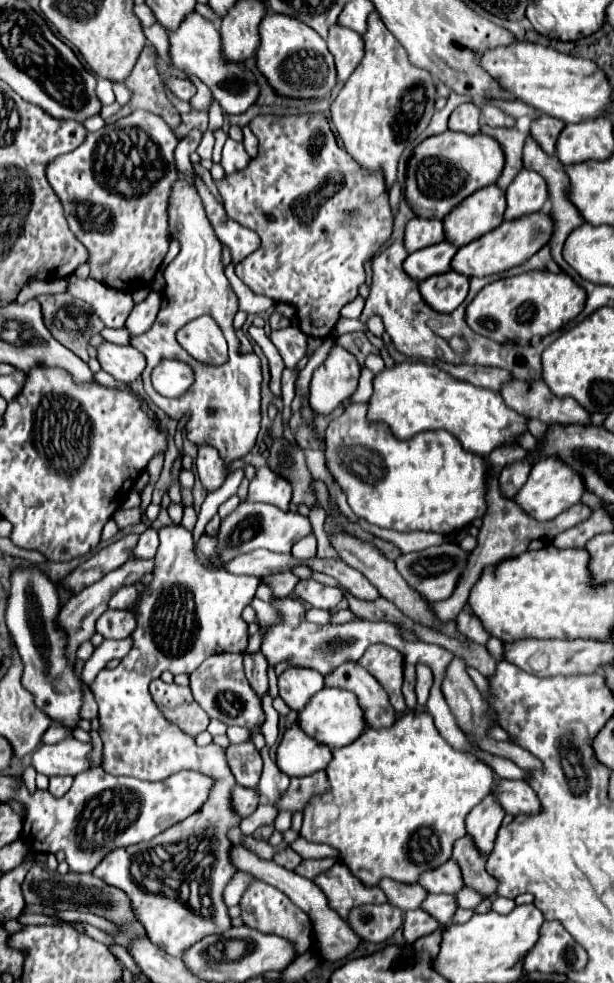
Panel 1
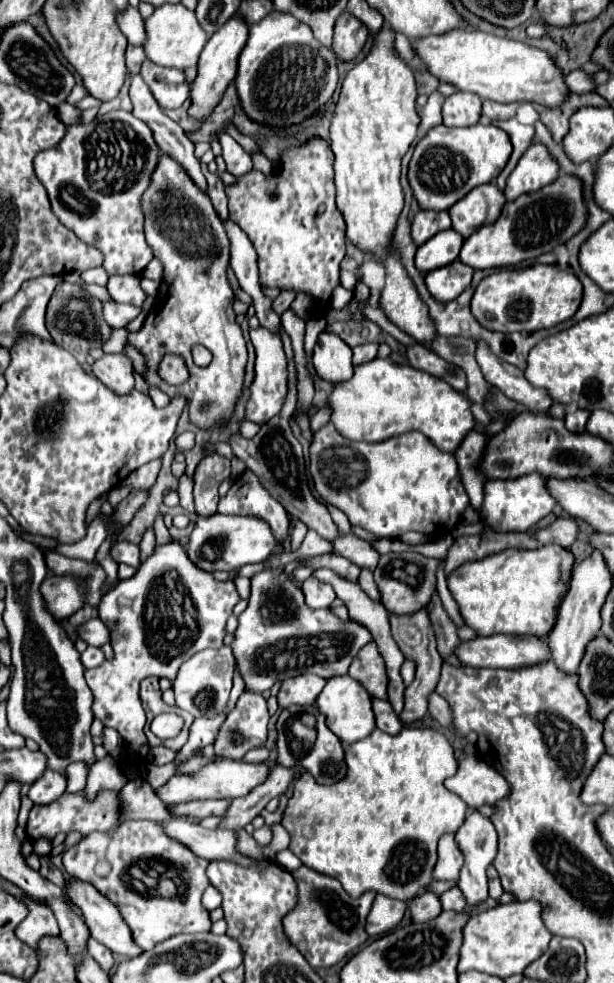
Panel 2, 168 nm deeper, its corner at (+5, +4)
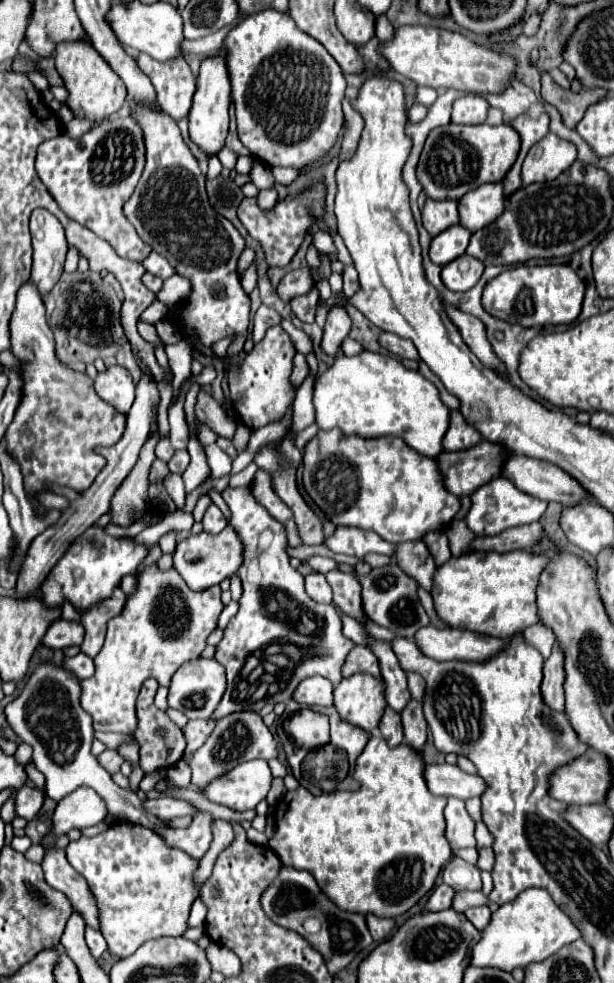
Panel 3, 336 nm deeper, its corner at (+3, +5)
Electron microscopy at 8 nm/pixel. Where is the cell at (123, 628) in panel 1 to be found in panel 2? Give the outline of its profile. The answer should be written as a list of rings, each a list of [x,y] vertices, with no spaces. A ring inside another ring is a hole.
[[[91,618],[81,626],[79,638],[83,638],[89,646],[103,646],[109,642],[109,626],[101,622],[101,618]]]

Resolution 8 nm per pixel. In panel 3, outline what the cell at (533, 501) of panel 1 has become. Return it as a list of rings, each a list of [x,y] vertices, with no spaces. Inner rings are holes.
[[[495,477],[489,483],[481,485],[471,495],[471,509],[465,515],[465,523],[475,535],[497,535],[509,527],[519,527],[519,525],[539,521],[545,509],[547,509],[547,501],[541,501],[537,497],[531,497],[515,489],[515,485],[503,477]]]

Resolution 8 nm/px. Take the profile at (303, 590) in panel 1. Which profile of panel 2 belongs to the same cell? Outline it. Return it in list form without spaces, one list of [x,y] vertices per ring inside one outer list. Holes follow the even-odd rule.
[[[307,578],[301,586],[305,594],[305,602],[309,608],[329,608],[331,602],[335,600],[335,590],[329,584],[319,582],[317,578]]]

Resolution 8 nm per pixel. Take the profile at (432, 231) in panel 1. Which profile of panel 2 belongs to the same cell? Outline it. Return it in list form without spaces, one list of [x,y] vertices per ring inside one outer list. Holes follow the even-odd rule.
[[[421,210],[413,222],[411,222],[411,238],[417,246],[421,246],[425,240],[433,238],[441,230],[449,230],[451,220],[449,212],[433,212],[433,210]]]

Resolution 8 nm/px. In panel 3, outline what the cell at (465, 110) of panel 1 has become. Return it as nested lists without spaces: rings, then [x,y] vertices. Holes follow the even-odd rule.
[[[463,95],[453,103],[453,123],[485,123],[487,119],[487,99],[481,95]]]

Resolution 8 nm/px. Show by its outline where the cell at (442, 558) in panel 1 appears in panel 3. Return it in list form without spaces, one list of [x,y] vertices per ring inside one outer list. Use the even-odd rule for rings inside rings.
[[[393,563],[389,567],[371,569],[369,575],[359,575],[357,579],[361,583],[363,613],[369,621],[389,629],[397,637],[407,637],[407,639],[411,639],[421,627],[431,623],[417,597],[417,581],[411,579],[409,575],[405,575],[397,563]]]

